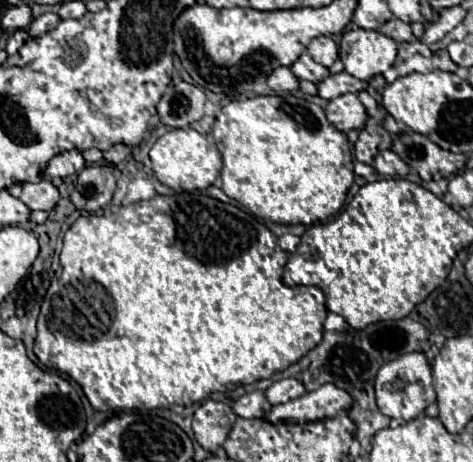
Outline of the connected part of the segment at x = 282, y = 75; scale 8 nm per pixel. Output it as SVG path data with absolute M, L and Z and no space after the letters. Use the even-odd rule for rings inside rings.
M278 67L278 71L272 71L272 73L270 73L270 79L268 79L268 85L270 85L270 89L274 89L276 93L300 89L298 77L296 77L288 67Z

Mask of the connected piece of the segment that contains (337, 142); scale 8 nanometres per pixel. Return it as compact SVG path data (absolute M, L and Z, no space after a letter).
M256 85L252 91L238 95L237 101L231 99L222 109L221 101L206 101L206 116L188 126L198 131L194 125L200 123L200 129L206 129L206 133L200 135L216 145L222 155L222 171L214 181L214 186L222 189L228 197L236 199L240 205L248 207L251 214L266 221L305 226L328 221L342 209L346 193L354 183L354 165L346 135L328 123L326 113L320 105L288 93L270 97L255 96Z

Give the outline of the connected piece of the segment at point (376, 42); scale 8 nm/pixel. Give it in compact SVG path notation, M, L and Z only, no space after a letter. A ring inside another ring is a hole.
M348 29L340 41L344 71L356 79L372 79L384 73L396 59L398 43L380 31Z

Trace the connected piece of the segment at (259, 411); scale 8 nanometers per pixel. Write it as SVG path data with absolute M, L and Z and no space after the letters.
M252 391L252 393L246 393L242 395L236 403L234 403L234 413L238 417L244 417L244 419L256 419L256 417L266 417L272 409L270 401L266 399L264 391Z

